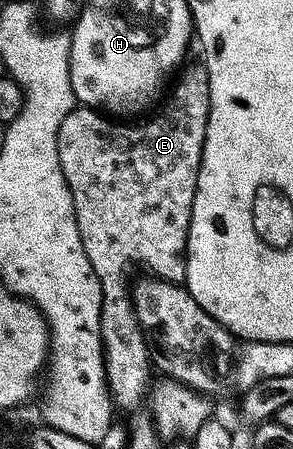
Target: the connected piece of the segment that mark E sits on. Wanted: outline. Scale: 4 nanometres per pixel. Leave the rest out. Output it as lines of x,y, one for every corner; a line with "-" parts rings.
203,63
189,65
178,74
179,82
177,77
175,90
174,85
170,90
172,93
167,101
167,110
160,117
152,116
147,119
152,121
135,125
139,123
120,123
98,109
76,107
65,123
61,123
59,132
61,171
73,195
81,243
85,243
85,255
89,255
89,263
93,263
93,271
103,288
101,331
103,352
107,359
107,388
111,391
116,410
123,412
124,409
127,413
142,407
153,385
153,349
135,314
129,281
127,285
127,271
134,265
140,265
147,269
143,271
161,281
183,285
187,279
187,244
211,114
211,77
207,73
207,66

